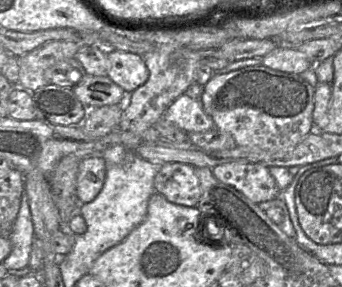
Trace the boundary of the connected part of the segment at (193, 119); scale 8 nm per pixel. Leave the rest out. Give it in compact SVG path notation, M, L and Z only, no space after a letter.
M186 94L177 97L165 110L164 118L184 132L205 132L215 127L213 119L204 111L201 99L194 100Z

